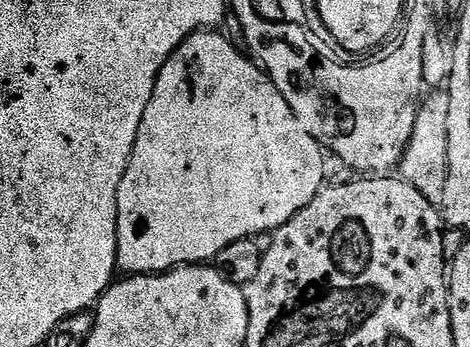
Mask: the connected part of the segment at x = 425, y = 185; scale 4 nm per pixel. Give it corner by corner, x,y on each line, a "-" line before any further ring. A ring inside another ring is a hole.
446,90
430,92
418,108
416,125
397,171
405,182
419,189
427,201
443,212
446,203
447,177
449,176
449,140
451,124
451,99

